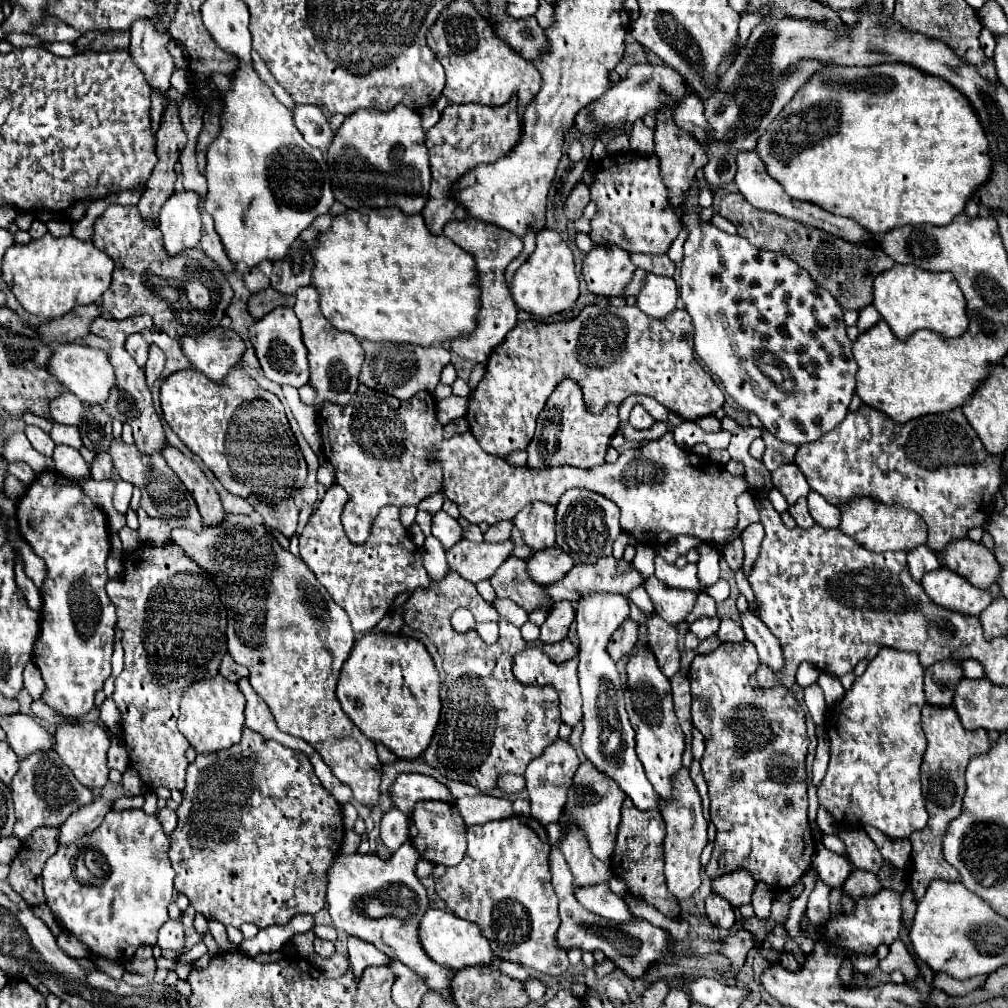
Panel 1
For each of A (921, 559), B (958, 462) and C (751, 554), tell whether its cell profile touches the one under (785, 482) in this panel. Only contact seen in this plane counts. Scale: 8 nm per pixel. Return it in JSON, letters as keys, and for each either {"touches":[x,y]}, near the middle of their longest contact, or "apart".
{"A":"apart","B":{"touches":[804,475]},"C":"apart"}

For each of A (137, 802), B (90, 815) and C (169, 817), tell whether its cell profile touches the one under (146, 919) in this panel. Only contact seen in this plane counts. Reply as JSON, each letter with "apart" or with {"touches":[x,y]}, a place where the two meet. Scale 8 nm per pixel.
{"A":{"touches":[126,808]},"B":{"touches":[85,834]},"C":{"touches":[160,825]}}

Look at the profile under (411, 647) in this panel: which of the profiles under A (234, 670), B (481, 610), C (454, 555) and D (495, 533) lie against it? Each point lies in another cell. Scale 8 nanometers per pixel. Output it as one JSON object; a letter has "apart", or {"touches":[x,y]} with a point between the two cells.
{"A":"apart","B":{"touches":[438,719]},"C":"apart","D":"apart"}

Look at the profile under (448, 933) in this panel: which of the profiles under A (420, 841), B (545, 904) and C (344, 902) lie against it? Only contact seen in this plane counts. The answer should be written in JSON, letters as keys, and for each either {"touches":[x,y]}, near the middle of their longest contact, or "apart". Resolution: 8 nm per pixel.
{"A":"apart","B":{"touches":[478,926]},"C":{"touches":[424,949]}}

